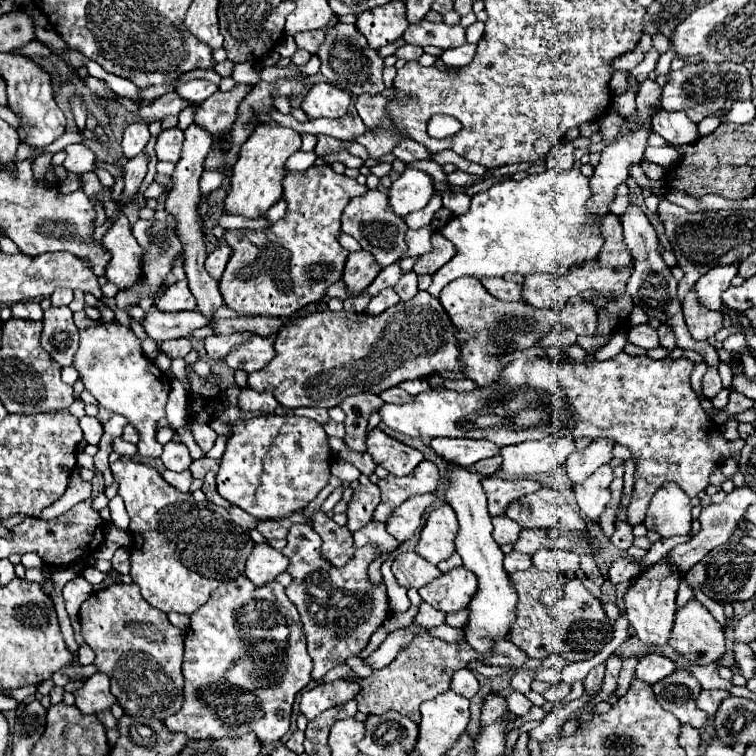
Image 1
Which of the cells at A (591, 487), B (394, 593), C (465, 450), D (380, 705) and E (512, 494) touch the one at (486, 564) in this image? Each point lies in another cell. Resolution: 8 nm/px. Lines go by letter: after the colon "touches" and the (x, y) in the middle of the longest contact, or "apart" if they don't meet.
A: apart
B: apart
C: touches (460, 466)
D: touches (472, 649)
E: touches (486, 497)

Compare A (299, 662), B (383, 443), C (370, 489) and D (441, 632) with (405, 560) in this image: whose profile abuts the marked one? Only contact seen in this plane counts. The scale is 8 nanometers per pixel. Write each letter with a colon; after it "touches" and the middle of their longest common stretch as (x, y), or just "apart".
A: apart
B: apart
C: apart
D: apart

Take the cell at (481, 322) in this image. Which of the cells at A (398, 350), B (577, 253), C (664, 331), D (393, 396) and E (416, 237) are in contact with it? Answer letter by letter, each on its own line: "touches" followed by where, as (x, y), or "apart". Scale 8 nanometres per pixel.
A: touches (457, 333)
B: touches (457, 278)
C: apart
D: apart
E: apart

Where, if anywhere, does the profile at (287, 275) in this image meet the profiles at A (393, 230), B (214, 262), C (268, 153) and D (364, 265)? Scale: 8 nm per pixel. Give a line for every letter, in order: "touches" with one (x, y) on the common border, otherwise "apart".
A: touches (345, 209)
B: touches (229, 257)
C: touches (282, 184)
D: touches (344, 266)

